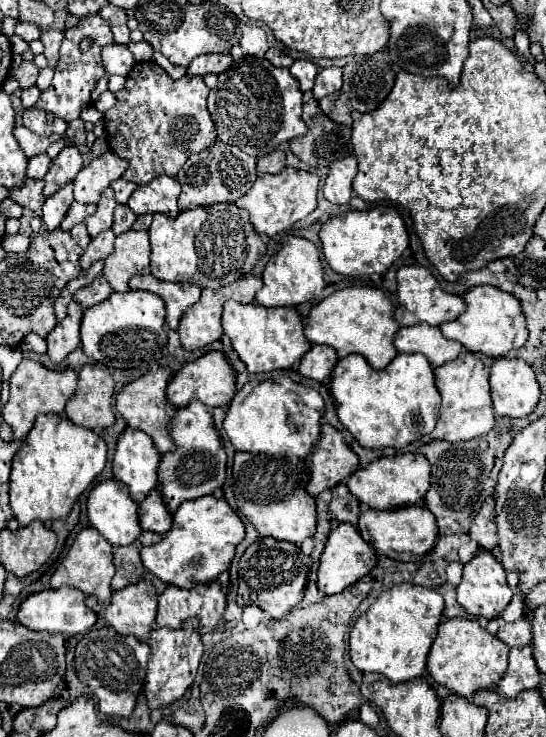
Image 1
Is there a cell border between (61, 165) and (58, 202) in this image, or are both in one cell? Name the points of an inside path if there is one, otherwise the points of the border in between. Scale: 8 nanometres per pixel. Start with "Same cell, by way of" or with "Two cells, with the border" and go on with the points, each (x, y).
Two cells, with the border (46, 198), (50, 197), (53, 193), (56, 193), (60, 188), (63, 188), (66, 184), (73, 182)

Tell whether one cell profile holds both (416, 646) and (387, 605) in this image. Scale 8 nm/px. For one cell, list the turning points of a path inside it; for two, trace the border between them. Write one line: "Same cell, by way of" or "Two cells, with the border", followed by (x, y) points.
Same cell, by way of (410, 621)

